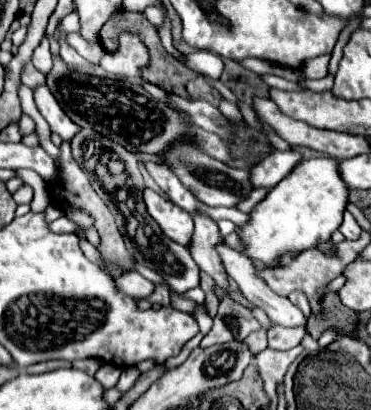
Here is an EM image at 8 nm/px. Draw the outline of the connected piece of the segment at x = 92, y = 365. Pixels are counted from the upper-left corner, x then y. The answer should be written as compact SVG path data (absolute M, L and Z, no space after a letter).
M83 359L83 361L73 361L73 367L77 367L77 369L85 371L85 373L89 373L89 375L95 375L95 373L97 373L97 369L99 369L101 365L103 365L103 363L101 363L99 359Z

